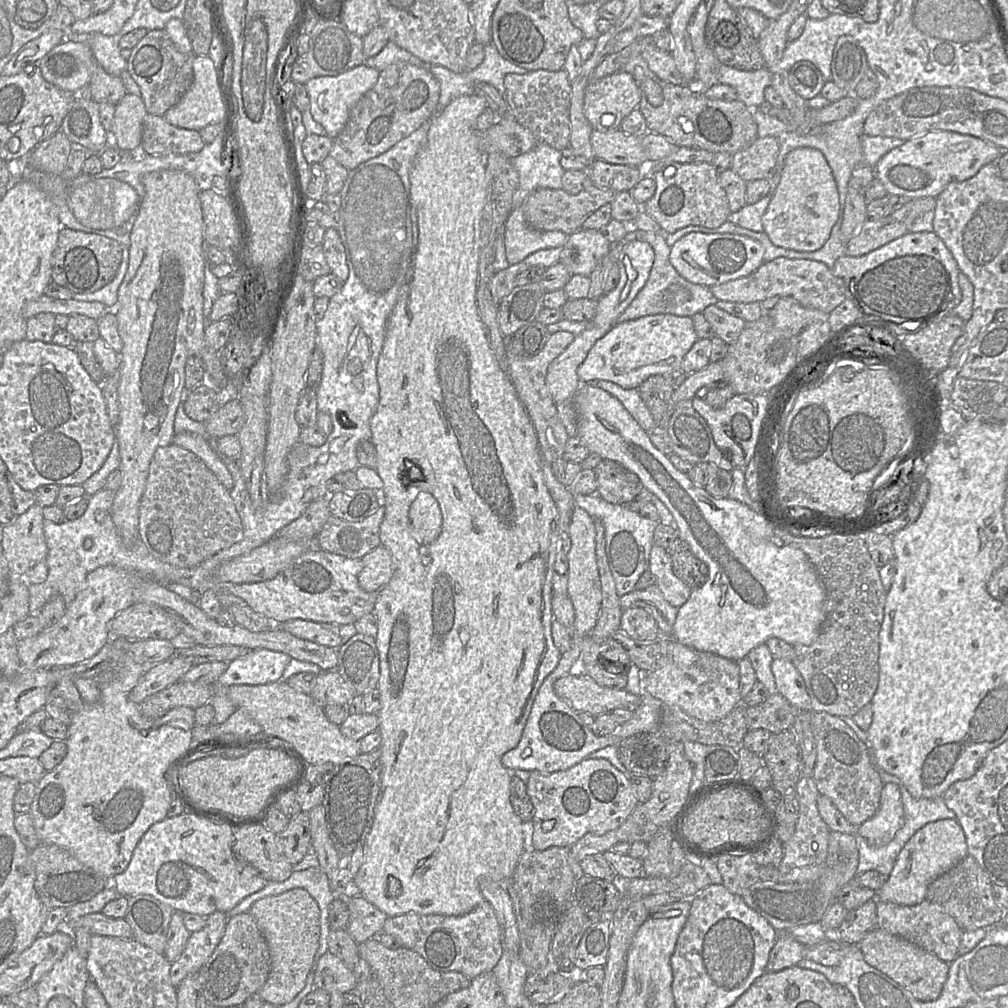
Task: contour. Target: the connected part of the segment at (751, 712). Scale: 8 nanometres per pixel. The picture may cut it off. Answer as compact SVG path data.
M779 693L745 709L748 730L764 729L772 734L790 730L799 712Z

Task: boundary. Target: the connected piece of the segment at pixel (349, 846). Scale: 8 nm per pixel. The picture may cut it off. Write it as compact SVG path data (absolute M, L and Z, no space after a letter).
M380 746L368 753L360 753L350 761L336 766L336 773L326 784L322 802L328 833L341 858L349 858L353 851L364 846L375 817L376 799L381 788L383 770Z

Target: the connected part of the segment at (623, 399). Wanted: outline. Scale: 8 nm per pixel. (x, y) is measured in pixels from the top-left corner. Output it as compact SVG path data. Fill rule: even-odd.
M597 380L591 384L594 384L616 397L646 432L656 426L656 421L641 399L638 388L624 389L606 380Z

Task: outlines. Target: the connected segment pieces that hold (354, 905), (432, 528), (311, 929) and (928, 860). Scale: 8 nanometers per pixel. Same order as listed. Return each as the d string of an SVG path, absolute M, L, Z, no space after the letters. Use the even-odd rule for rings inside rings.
M365 898L348 899L350 919L346 931L359 944L377 937L388 916Z
M428 492L418 493L410 506L409 519L419 542L431 543L441 533L441 510L436 498Z
M302 888L256 901L250 914L264 936L270 952L270 974L260 990L265 1002L281 1006L291 1002L305 987L314 955L319 948L320 910L314 898Z
M942 819L920 828L898 854L894 867L877 899L899 905L911 906L926 900L928 886L967 855L964 831L956 819Z

